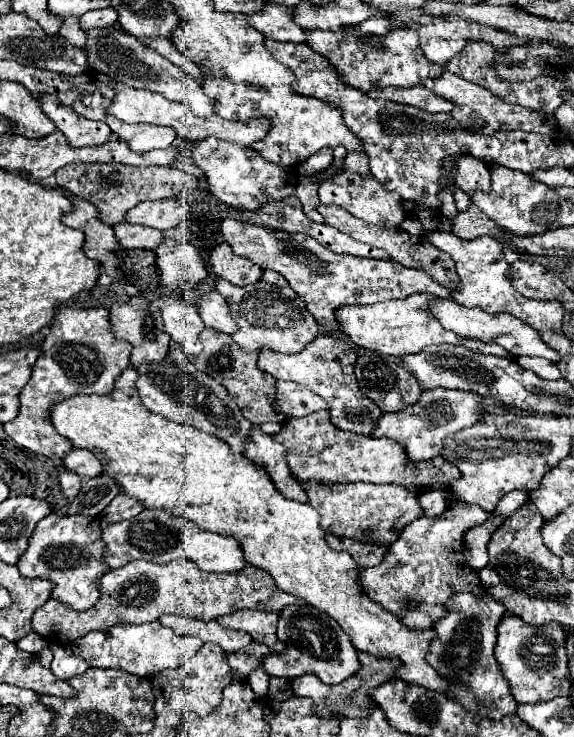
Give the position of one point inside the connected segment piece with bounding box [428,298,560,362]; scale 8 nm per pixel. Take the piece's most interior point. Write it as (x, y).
(504, 329)

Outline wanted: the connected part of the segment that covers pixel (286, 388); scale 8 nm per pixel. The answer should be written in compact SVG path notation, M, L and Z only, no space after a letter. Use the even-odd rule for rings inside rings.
M278 382L278 396L274 402L274 408L278 412L284 412L292 418L298 416L308 416L316 410L326 410L326 402L316 396L312 390L306 386L300 386L296 382Z

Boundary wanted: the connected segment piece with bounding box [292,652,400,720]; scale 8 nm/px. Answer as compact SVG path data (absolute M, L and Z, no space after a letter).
M358 654L360 658L360 664L362 664L362 670L356 672L354 678L348 678L344 680L342 684L336 684L336 686L328 686L324 682L312 682L312 676L302 676L302 678L296 678L292 680L292 690L296 696L306 696L306 698L312 698L314 700L314 710L318 716L322 718L336 718L336 720L342 720L342 718L364 718L366 716L366 706L374 706L374 702L368 698L368 692L374 690L376 686L380 686L382 682L386 680L392 680L394 674L396 674L396 668L400 666L398 660L382 660L382 658L374 658L370 654Z

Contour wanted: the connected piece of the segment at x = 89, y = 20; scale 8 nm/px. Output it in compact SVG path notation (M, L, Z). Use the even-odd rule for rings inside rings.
M110 6L110 8L100 8L100 10L92 10L92 12L84 14L80 18L80 26L82 26L82 30L88 30L88 28L96 28L96 26L112 26L112 24L116 24L116 20L118 20L118 14Z

